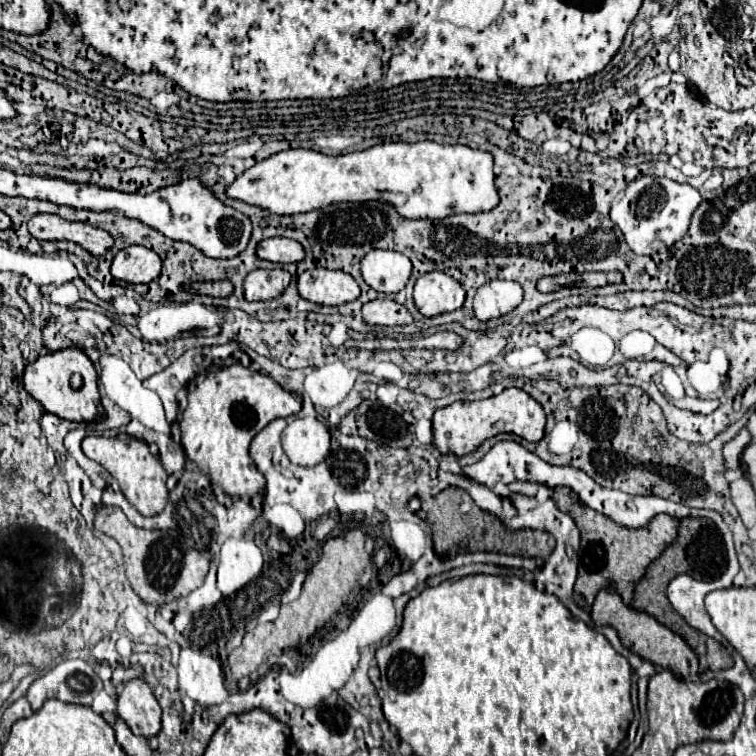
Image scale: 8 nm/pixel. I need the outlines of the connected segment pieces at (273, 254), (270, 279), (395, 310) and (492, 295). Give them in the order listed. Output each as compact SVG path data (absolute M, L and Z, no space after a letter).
M266 238L258 246L258 256L270 262L300 262L304 260L304 248L290 238Z
M282 268L274 270L254 270L244 280L244 296L246 300L274 300L278 298L290 284L290 274Z
M370 300L362 306L362 318L366 324L372 326L402 326L410 324L412 316L406 310L406 306L394 302L394 300Z
M492 280L480 286L474 296L474 316L478 320L492 320L512 312L522 302L522 286L508 280Z

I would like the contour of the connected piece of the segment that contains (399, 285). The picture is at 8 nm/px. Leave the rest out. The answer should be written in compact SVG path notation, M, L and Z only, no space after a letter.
M372 250L362 260L362 276L376 292L400 292L412 272L408 256L396 250Z

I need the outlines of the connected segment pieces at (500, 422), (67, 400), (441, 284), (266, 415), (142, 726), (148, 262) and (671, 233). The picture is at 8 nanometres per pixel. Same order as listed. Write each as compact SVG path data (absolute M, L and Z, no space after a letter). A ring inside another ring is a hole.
M506 388L496 396L476 402L454 402L446 408L434 412L432 430L434 430L434 446L440 454L454 454L466 456L474 452L484 440L500 434L512 432L528 442L540 442L544 438L546 428L546 414L542 406L524 390L520 388Z
M68 348L68 350L58 350L54 354L38 356L38 360L28 364L24 370L24 388L32 398L36 398L44 406L46 412L52 412L64 420L100 422L106 416L104 408L100 404L96 368L94 368L92 360L86 356L86 352L80 348ZM74 372L82 374L82 378L84 378L84 384L76 390L70 386L70 376Z
M428 272L418 278L414 286L414 304L420 314L432 318L444 312L452 312L464 304L464 288L448 274Z
M240 363L208 374L194 392L188 394L188 408L182 414L182 446L186 456L206 472L212 484L220 486L228 496L254 496L266 486L266 478L252 466L249 455L252 438L272 420L298 414L302 408L290 392L286 392L270 376L252 372Z
M140 678L124 684L116 712L134 734L150 738L160 732L160 704L150 686Z
M128 246L120 250L112 262L112 276L128 284L152 282L160 276L162 260L146 246Z
M642 176L632 180L622 198L612 204L610 218L622 230L630 250L640 250L636 254L654 254L662 248L670 248L686 234L690 218L700 202L700 192L690 184L678 184L660 176Z

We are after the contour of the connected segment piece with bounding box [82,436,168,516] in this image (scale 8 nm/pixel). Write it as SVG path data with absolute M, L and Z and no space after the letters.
M88 436L82 442L82 450L90 460L100 462L120 484L120 490L128 498L128 502L142 514L142 516L154 516L160 514L168 502L168 488L162 464L158 458L154 458L148 450L148 444L136 438L104 438L104 436Z

